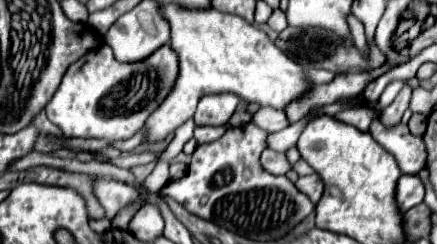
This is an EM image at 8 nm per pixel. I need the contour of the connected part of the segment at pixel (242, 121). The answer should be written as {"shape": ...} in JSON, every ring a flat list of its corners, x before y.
{"shape":[[240,103,238,105,238,111,232,115,232,119,228,121,228,125,230,127,242,127,242,125,246,125,246,123,250,123,250,113,246,113,242,107,246,107,246,103]]}

